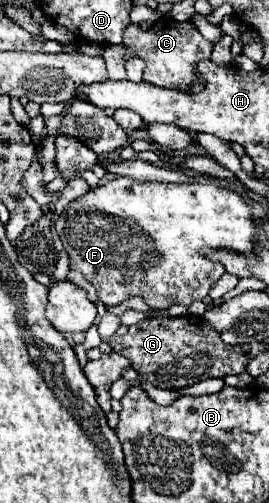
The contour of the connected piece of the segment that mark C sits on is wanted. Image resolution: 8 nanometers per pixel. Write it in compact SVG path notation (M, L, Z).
M170 17L158 19L146 33L134 23L128 25L124 31L124 45L128 47L126 59L130 55L138 55L140 59L146 61L146 69L144 69L144 81L146 83L166 87L166 89L182 89L182 91L186 91L190 87L190 83L194 81L192 67L200 59L208 59L212 53L212 43L202 41L202 37L196 31L192 21L178 23Z

